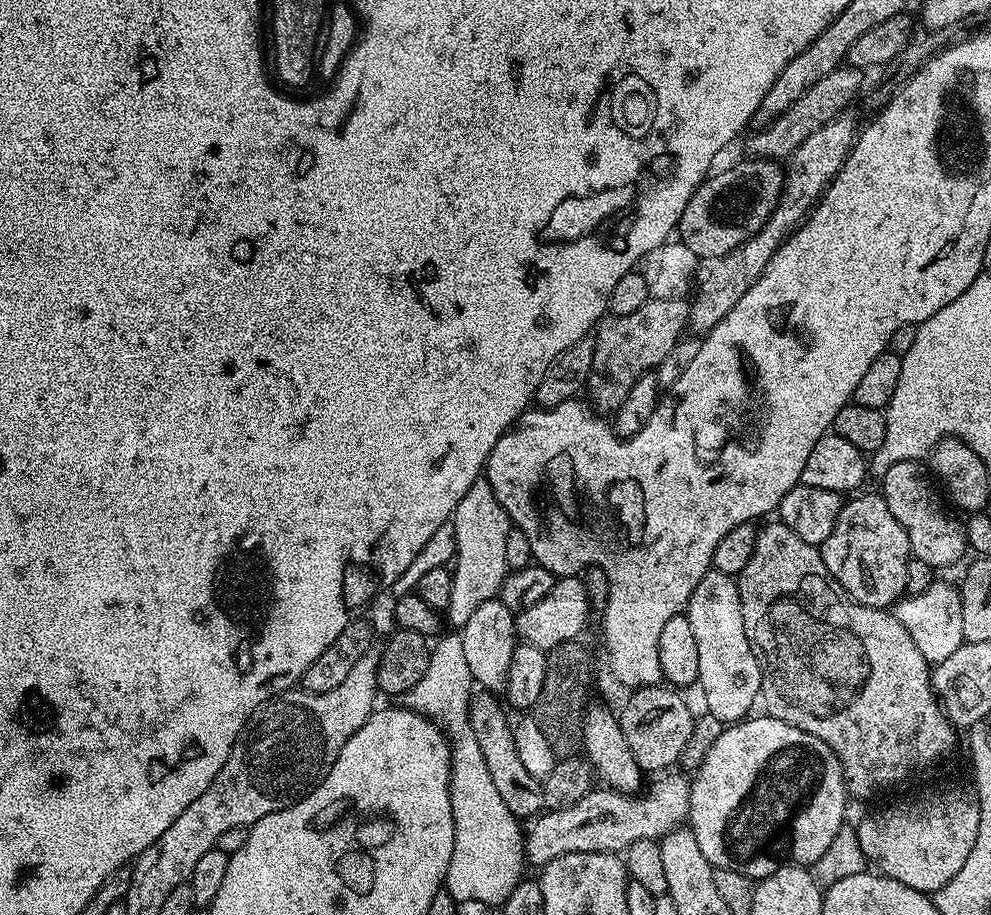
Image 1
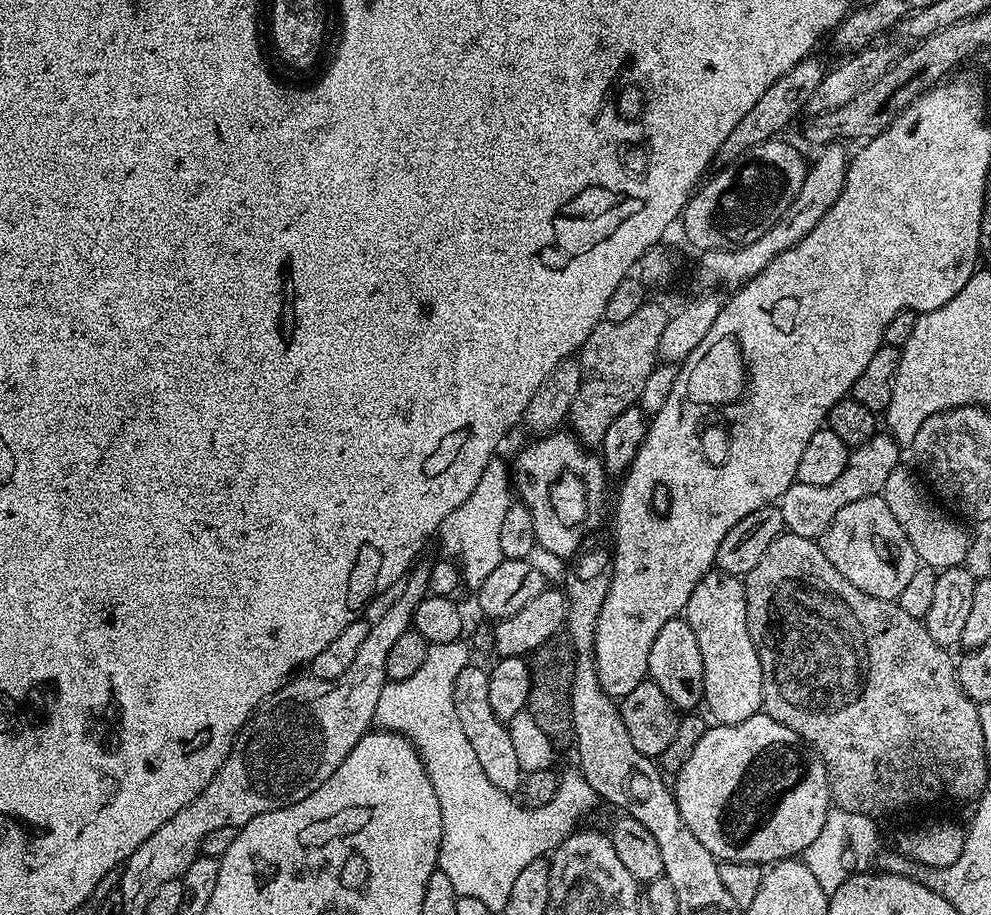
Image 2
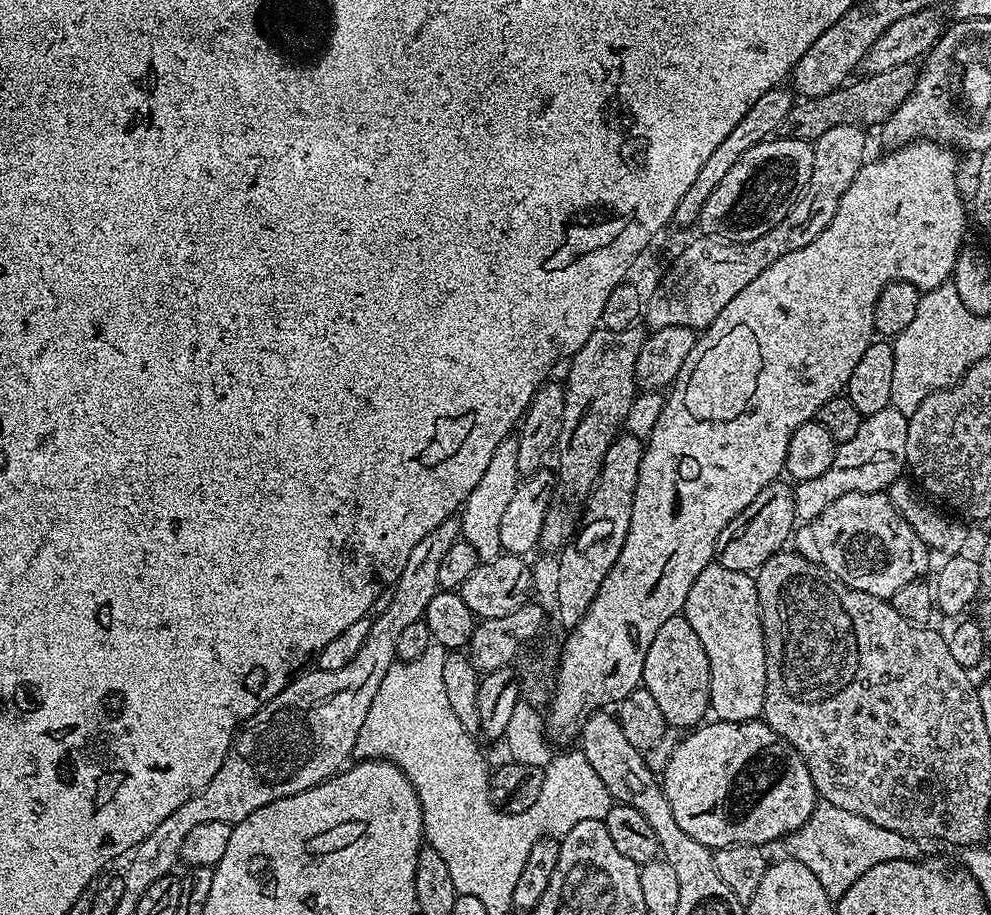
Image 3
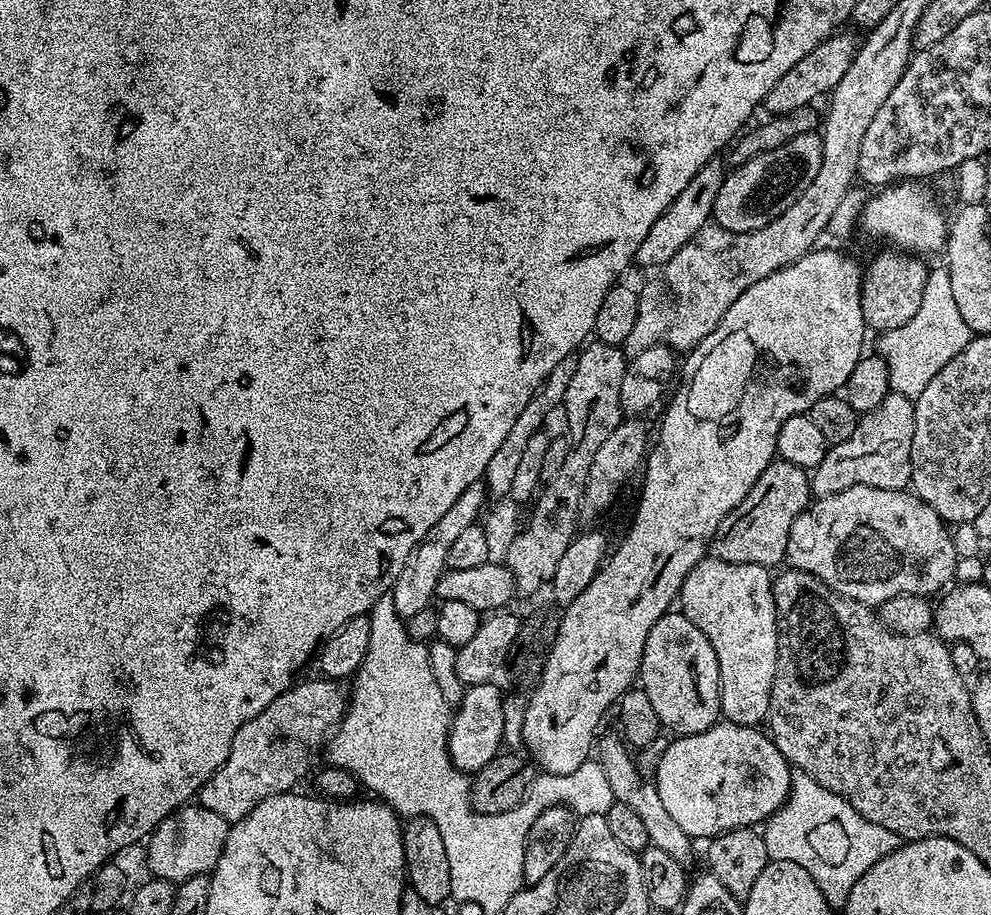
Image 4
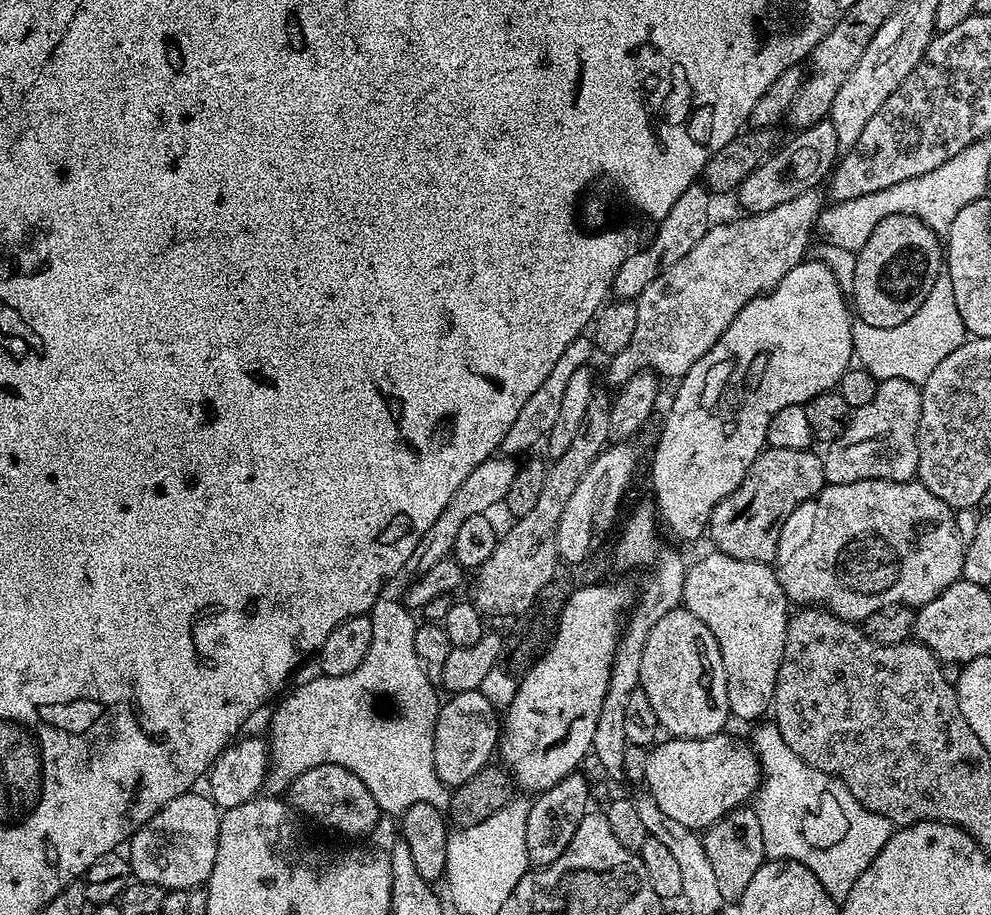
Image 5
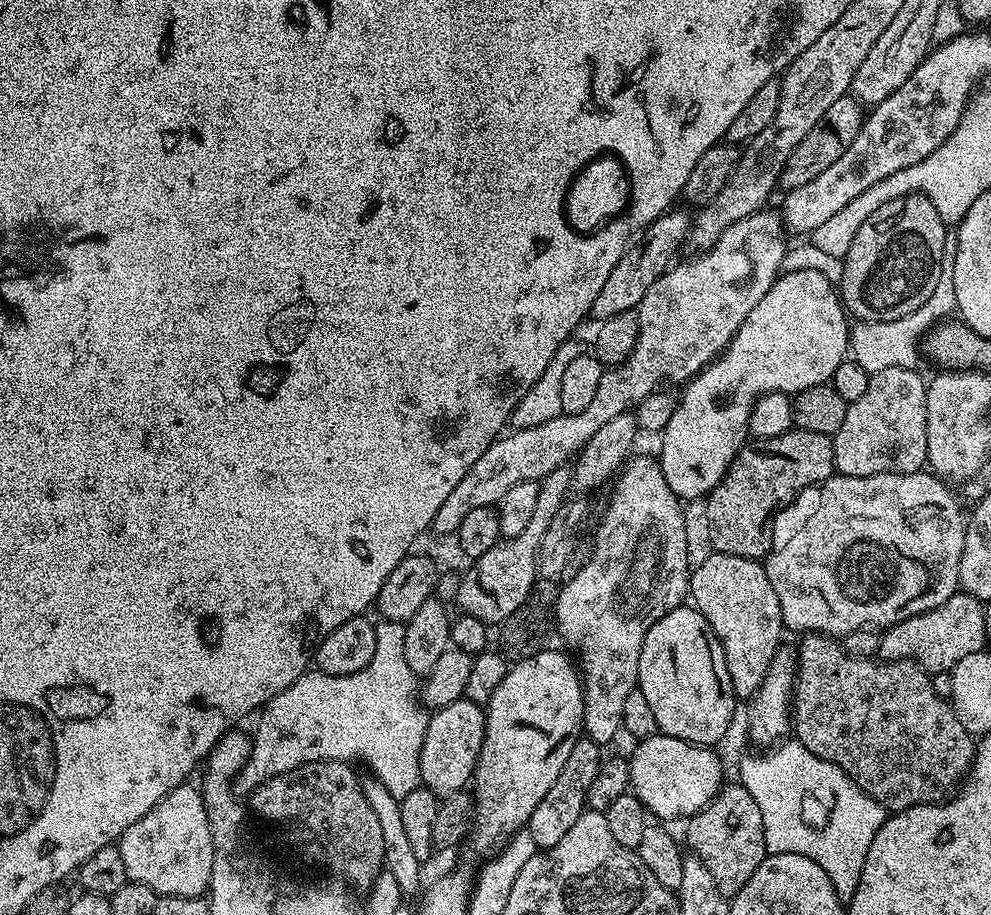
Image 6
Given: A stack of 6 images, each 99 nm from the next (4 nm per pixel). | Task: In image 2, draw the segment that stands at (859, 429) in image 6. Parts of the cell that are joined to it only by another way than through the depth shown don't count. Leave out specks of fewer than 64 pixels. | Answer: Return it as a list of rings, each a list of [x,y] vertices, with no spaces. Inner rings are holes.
[[[877,434],[865,444],[859,444],[857,448],[849,451],[846,470],[842,470],[842,474],[838,474],[838,478],[830,482],[830,486],[791,484],[786,494],[782,494],[778,501],[785,529],[811,540],[823,537],[830,522],[834,522],[834,514],[838,514],[842,506],[858,502],[858,498],[881,495],[886,486],[886,478],[890,477],[890,472],[901,463],[900,452],[902,452],[901,445],[897,444],[891,434]]]

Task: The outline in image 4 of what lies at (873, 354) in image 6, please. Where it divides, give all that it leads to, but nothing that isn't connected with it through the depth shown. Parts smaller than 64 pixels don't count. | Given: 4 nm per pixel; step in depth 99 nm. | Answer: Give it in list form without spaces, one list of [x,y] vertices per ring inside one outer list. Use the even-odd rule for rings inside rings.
[[[929,267],[926,278],[926,290],[922,290],[922,302],[915,312],[914,318],[906,322],[906,326],[895,328],[879,337],[878,355],[886,362],[889,389],[903,396],[915,397],[926,390],[926,382],[950,358],[954,358],[971,342],[974,333],[962,322],[962,314],[958,314],[958,306],[954,306],[952,291],[948,289],[947,267]]]

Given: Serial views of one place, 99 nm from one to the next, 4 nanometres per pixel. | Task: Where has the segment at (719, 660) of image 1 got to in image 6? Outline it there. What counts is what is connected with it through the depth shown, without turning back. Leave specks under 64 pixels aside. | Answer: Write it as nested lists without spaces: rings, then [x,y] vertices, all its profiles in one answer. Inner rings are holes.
[[[717,551],[711,555],[691,569],[690,600],[702,618],[710,622],[722,646],[737,701],[747,702],[759,690],[774,654],[782,647],[780,635],[786,632],[782,606],[778,606],[774,586],[770,586],[760,560]]]

